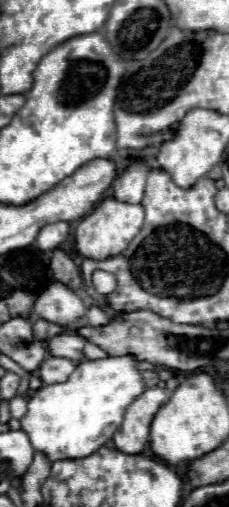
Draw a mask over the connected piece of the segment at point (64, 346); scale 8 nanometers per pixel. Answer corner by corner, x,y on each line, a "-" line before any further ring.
58,334
58,336
46,340
50,356
64,356
74,362
84,360
84,356
82,356
84,344
86,344
84,338
80,338
76,334

